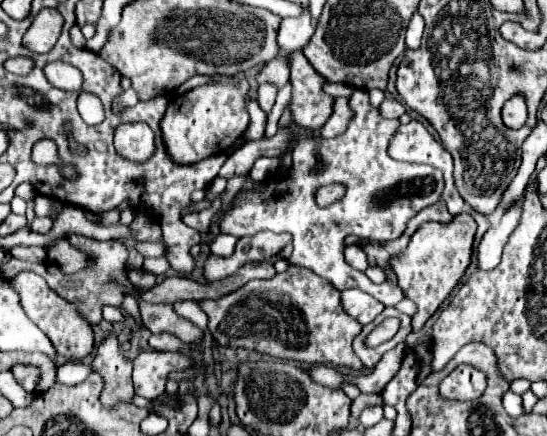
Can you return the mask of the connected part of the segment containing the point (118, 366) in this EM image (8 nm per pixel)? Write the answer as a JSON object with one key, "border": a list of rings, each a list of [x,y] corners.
{"border":[[[115,333],[108,335],[98,347],[91,366],[105,380],[105,388],[101,392],[101,402],[105,406],[115,406],[117,402],[131,402],[135,394],[129,372],[131,362],[119,351]]]}

